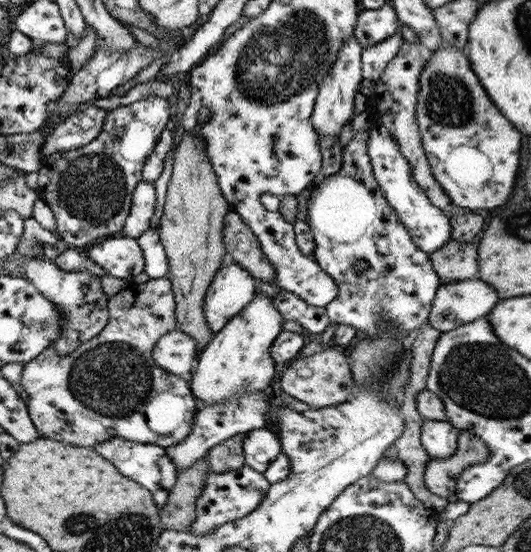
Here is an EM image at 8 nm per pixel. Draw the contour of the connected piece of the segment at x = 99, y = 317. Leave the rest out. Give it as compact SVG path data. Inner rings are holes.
M29 258L20 268L25 270L26 278L61 312L63 331L60 333L61 337L58 337L54 344L60 356L69 355L82 343L94 339L110 322L110 297L102 291L100 277L88 269L66 272L55 262L44 258Z

